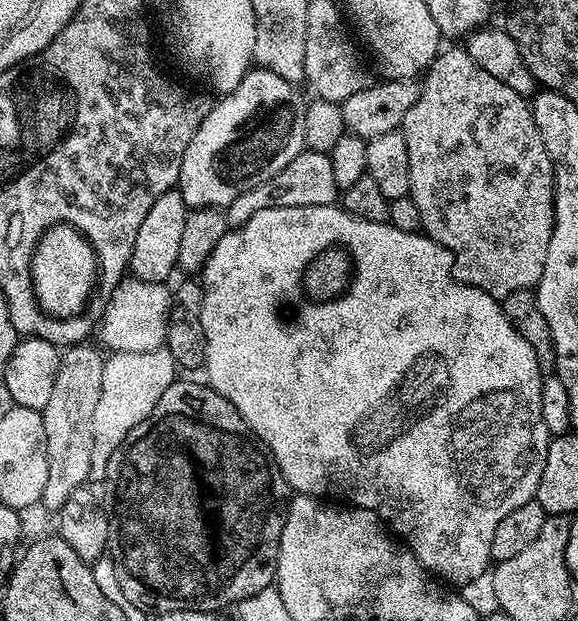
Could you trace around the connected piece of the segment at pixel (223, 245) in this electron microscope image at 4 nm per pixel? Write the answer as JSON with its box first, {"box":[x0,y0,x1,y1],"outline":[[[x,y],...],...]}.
{"box":[200,205,552,585],"outline":[[[338,205],[260,209],[260,213],[256,213],[248,221],[244,221],[244,225],[227,230],[226,235],[220,237],[220,241],[216,241],[208,261],[202,267],[200,272],[200,278],[202,278],[200,280],[202,288],[200,321],[204,325],[204,341],[206,342],[205,382],[216,393],[220,393],[220,397],[227,399],[236,408],[240,417],[244,417],[244,421],[252,429],[252,433],[256,433],[259,441],[266,444],[275,465],[278,466],[284,477],[284,481],[290,486],[291,492],[315,497],[333,497],[335,500],[345,501],[347,504],[376,512],[379,519],[405,546],[410,548],[410,552],[421,561],[423,567],[431,575],[447,584],[461,585],[487,574],[492,563],[490,550],[492,549],[492,533],[496,533],[496,525],[500,525],[500,521],[504,521],[504,517],[508,517],[508,513],[512,513],[512,509],[520,509],[520,505],[531,502],[537,496],[540,473],[544,473],[544,457],[548,457],[548,445],[552,436],[548,425],[544,425],[544,413],[540,413],[540,389],[542,388],[544,372],[538,367],[536,353],[532,353],[532,345],[528,345],[528,341],[524,341],[524,337],[520,337],[520,333],[516,333],[512,321],[508,321],[508,317],[502,311],[501,302],[472,285],[461,283],[454,277],[453,266],[454,257],[450,251],[444,249],[436,241],[432,241],[424,233],[416,231],[404,233],[392,226],[389,221],[373,223],[357,219],[356,216],[343,211]]]}

